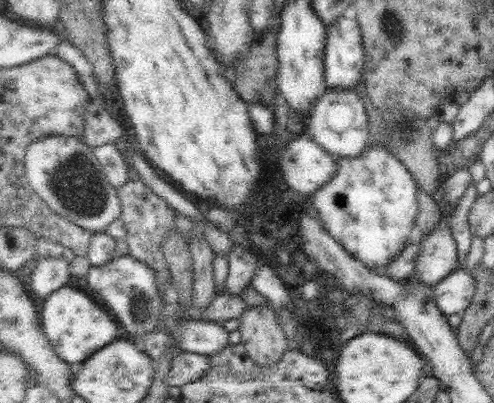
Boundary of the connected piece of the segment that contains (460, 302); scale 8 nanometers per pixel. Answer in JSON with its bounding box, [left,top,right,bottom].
[434,268,476,316]

